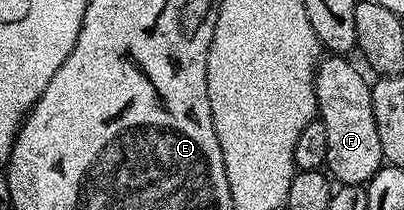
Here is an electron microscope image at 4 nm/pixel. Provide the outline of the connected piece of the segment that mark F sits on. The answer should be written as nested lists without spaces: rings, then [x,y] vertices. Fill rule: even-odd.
[[[326,56],[319,61],[314,72],[314,91],[318,112],[324,129],[328,131],[328,156],[325,169],[335,183],[344,186],[362,186],[369,183],[377,170],[382,169],[384,159],[380,148],[380,132],[376,128],[376,116],[372,112],[371,83],[350,63],[346,56]]]

